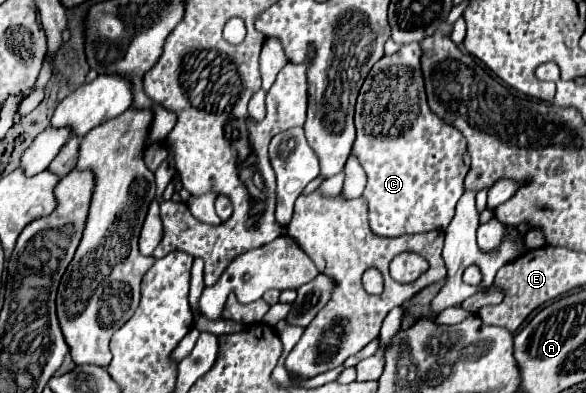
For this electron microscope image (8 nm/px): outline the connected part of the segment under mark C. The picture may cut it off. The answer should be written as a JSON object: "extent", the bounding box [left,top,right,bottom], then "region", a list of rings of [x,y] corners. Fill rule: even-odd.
{"extent":[352,43,470,237],"region":[[[410,43],[394,55],[384,55],[364,79],[356,103],[356,141],[352,153],[360,159],[366,171],[368,183],[364,197],[370,205],[370,229],[380,237],[400,237],[430,229],[444,231],[454,217],[456,203],[464,193],[464,177],[470,169],[466,139],[456,127],[438,119],[426,103],[420,57],[420,43]]]}

